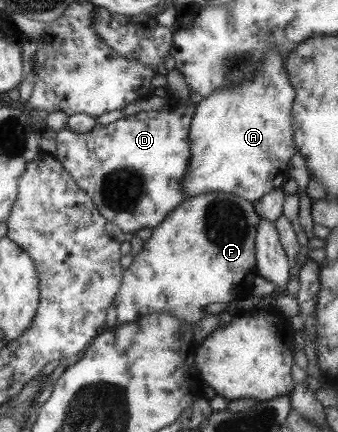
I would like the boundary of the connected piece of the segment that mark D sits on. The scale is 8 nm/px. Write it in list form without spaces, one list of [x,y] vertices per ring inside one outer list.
[[[171,99],[169,106],[170,109],[140,111],[109,125],[98,123],[89,133],[75,133],[67,127],[56,135],[56,157],[64,169],[81,189],[94,197],[96,208],[103,217],[127,233],[145,227],[155,229],[183,202],[182,178],[190,164],[189,131],[197,104],[189,99],[185,103],[175,103]]]

